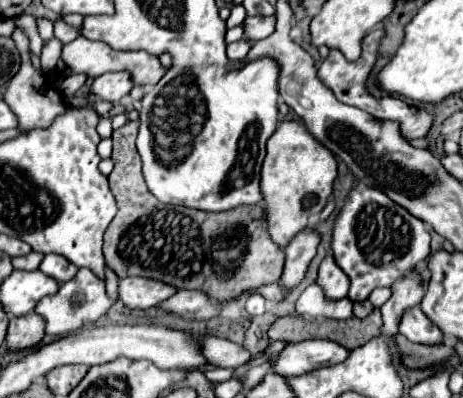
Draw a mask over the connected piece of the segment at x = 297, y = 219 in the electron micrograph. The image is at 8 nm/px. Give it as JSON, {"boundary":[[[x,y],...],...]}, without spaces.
{"boundary":[[[281,122],[275,134],[267,140],[267,156],[263,160],[259,182],[267,232],[271,234],[271,240],[279,244],[279,248],[285,248],[295,234],[307,228],[309,216],[315,216],[325,208],[335,178],[337,162],[333,154],[307,132],[303,122]]]}

